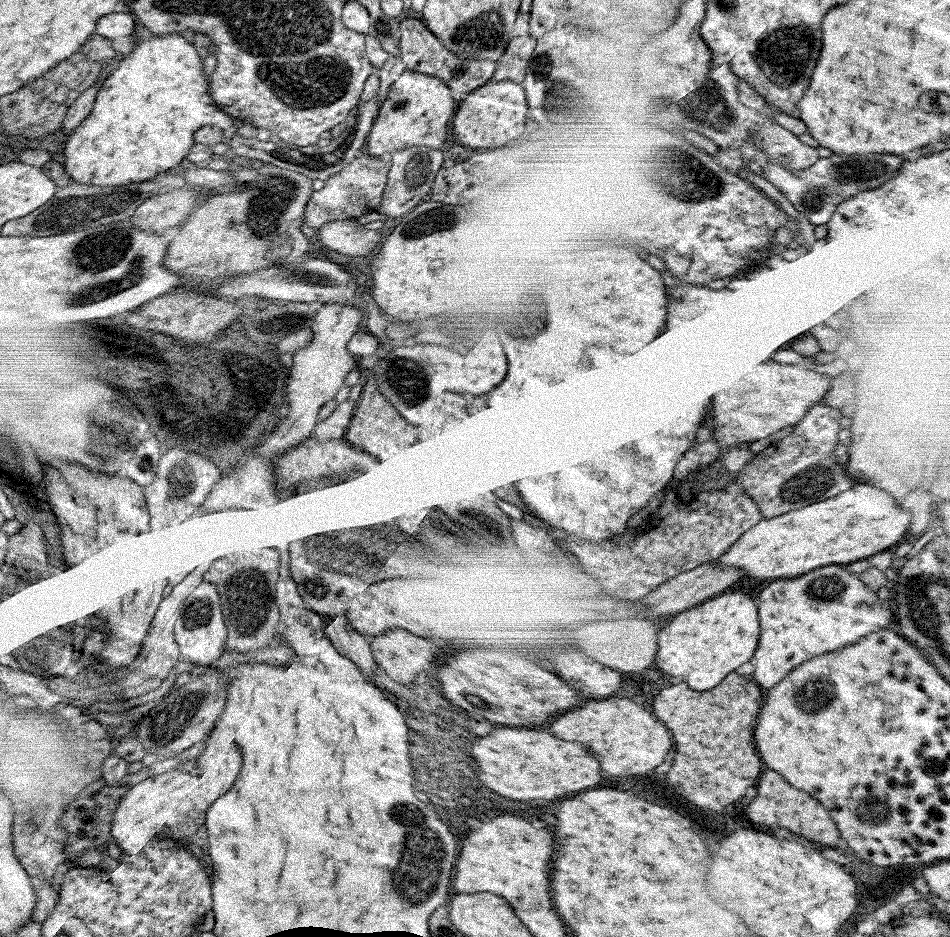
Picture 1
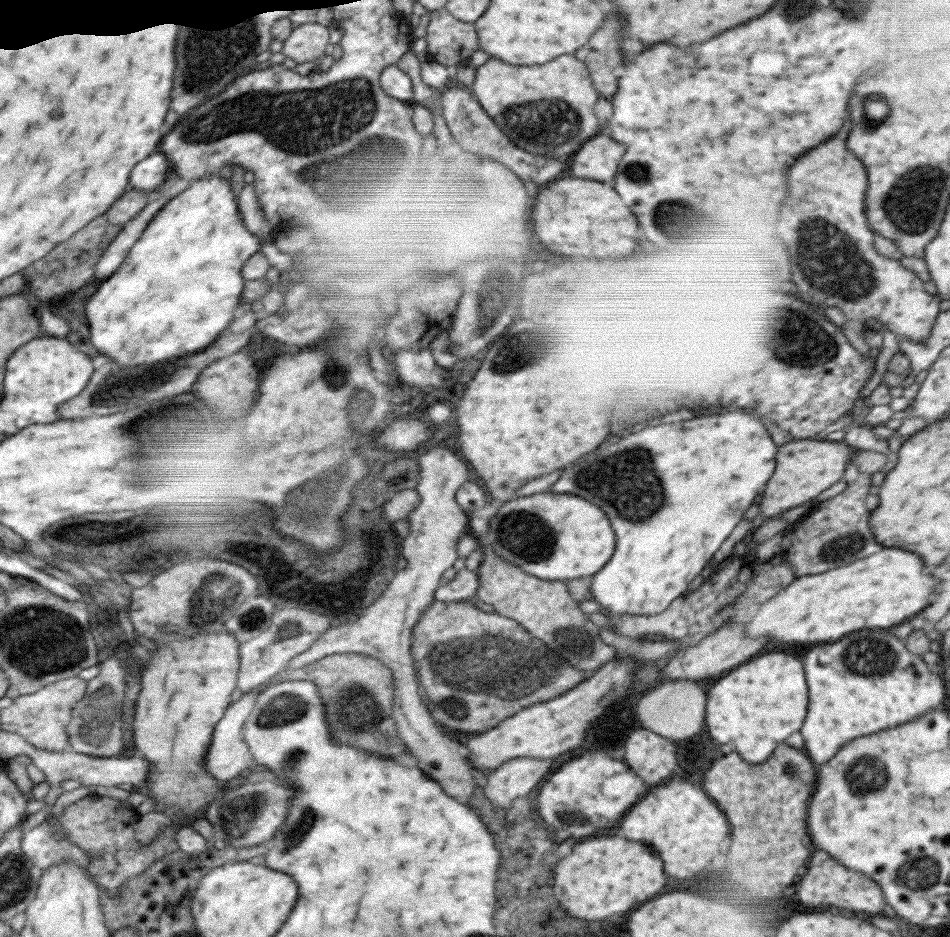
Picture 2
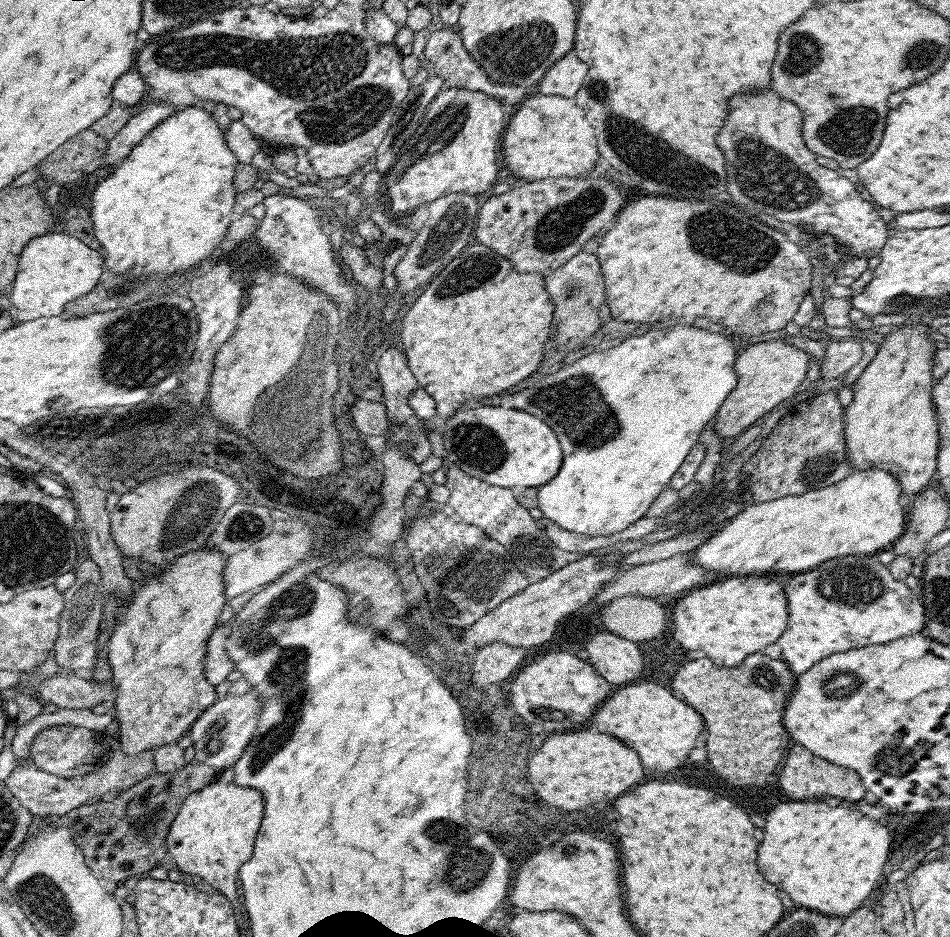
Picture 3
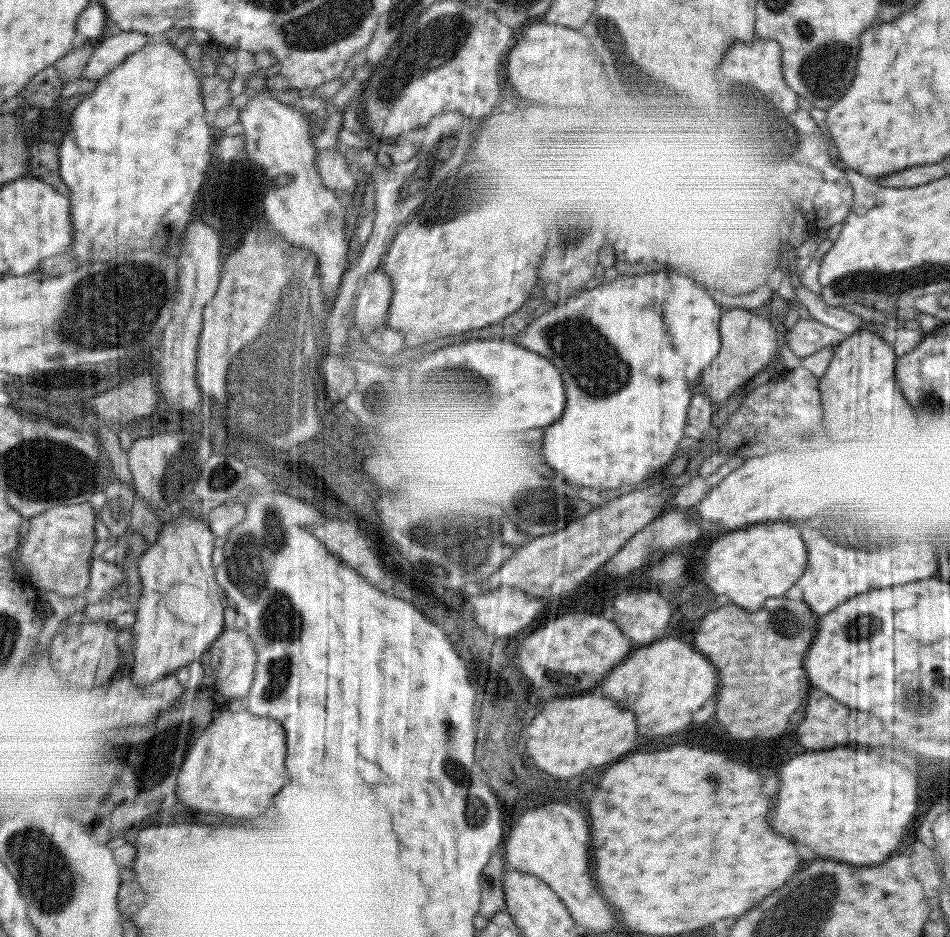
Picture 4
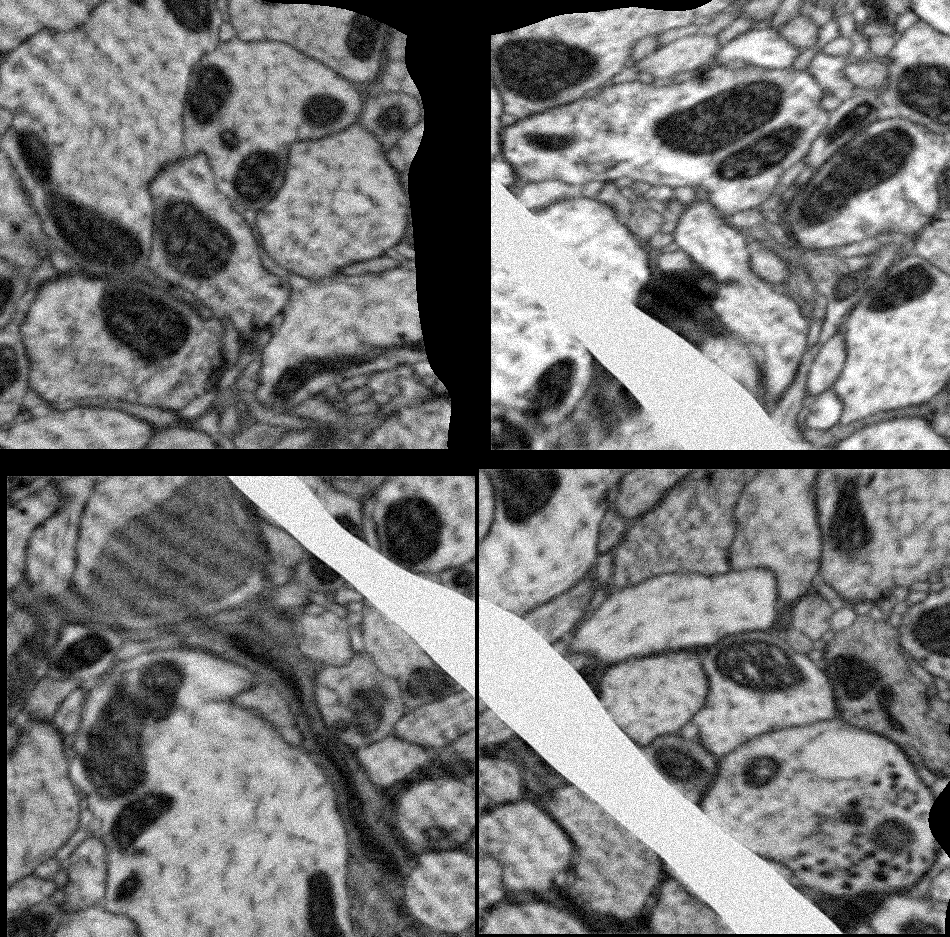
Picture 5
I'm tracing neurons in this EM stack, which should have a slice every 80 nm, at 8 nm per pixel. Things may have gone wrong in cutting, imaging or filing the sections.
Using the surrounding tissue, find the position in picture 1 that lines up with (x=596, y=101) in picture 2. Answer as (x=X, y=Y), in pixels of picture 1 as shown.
(x=519, y=4)

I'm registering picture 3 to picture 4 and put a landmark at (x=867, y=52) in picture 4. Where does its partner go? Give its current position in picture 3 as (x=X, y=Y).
(x=897, y=116)

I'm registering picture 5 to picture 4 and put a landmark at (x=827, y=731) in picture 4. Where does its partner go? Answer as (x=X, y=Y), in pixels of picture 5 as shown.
(x=676, y=921)

